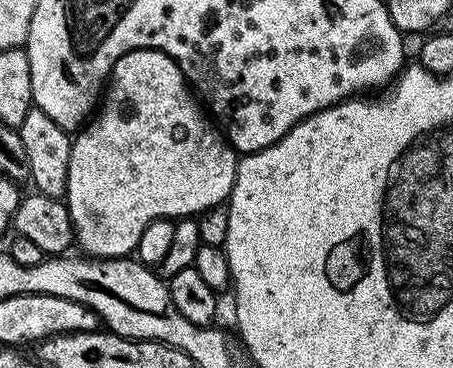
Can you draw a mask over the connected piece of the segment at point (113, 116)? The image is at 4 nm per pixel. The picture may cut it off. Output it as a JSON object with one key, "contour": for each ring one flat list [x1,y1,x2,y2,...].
{"contour":[[130,51,121,56,110,73,105,94,101,99,101,110,79,133,79,136,77,134,74,136,71,144,65,202,67,211,71,215,71,225,75,229,78,246,83,246,82,254,84,256,94,257,98,260,122,259,130,256,135,250,137,241,141,241,141,233,145,233,145,225,149,225,158,219,178,221,184,217,195,217,198,216,200,211,226,204,231,198,231,190,235,184,235,170,239,168,237,153,231,148,226,138,213,126,212,120,205,114,200,100,193,94,187,78,181,73,181,69,176,65,175,60,165,53,160,51]]}

